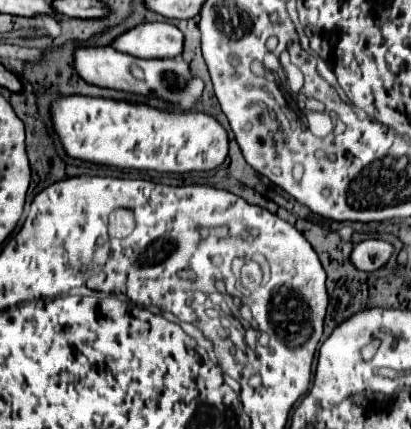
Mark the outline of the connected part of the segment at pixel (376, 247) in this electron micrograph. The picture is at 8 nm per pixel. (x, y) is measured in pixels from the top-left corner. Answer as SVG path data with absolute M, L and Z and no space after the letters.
M367 239L355 245L351 253L351 263L359 271L375 271L387 263L391 257L391 245L381 239Z

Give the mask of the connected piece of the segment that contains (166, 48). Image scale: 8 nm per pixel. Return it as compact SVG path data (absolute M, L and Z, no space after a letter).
M141 23L115 37L111 47L133 57L177 57L183 51L183 33L171 23Z

